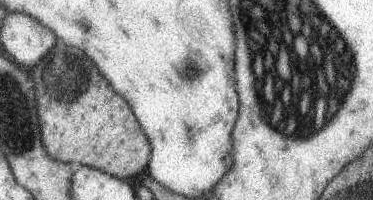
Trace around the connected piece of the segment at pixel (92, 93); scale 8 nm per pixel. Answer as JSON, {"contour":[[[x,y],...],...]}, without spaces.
{"contour":[[[60,40],[54,42],[54,46],[58,48],[52,48],[50,52],[46,52],[46,56],[42,55],[32,70],[42,146],[54,160],[86,165],[131,182],[138,172],[146,168],[150,156],[151,148],[144,131],[138,126],[128,104],[110,88],[110,84],[100,76],[94,62],[90,62],[86,54],[80,54],[80,50],[76,48],[64,46]]]}

